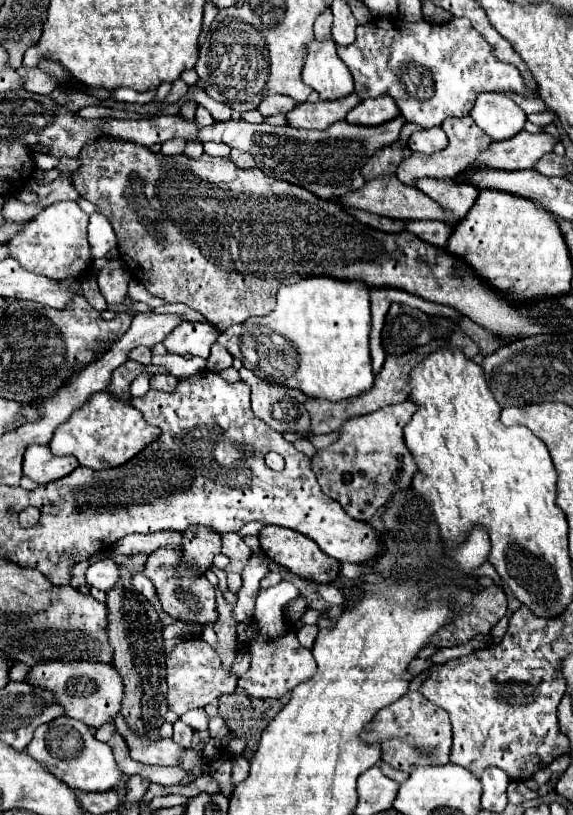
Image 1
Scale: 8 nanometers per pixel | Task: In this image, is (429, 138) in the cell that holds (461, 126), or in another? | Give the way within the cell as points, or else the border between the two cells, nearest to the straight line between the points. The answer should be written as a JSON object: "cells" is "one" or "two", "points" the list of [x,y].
{"cells":"two","points":[[413,152],[429,156],[437,151],[446,149],[448,145],[447,129],[441,126]]}

